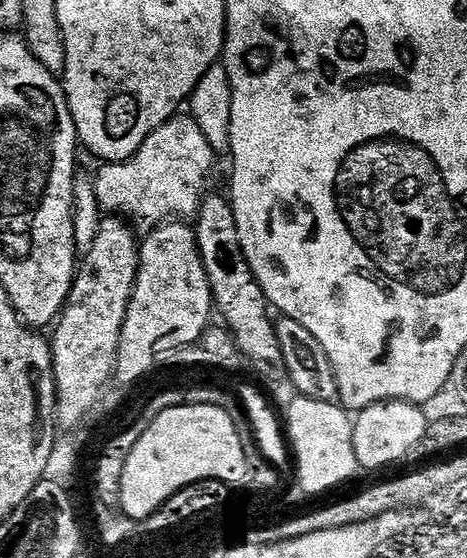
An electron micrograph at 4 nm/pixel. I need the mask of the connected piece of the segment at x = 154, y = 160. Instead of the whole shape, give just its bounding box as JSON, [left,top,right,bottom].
[95,114,217,220]

